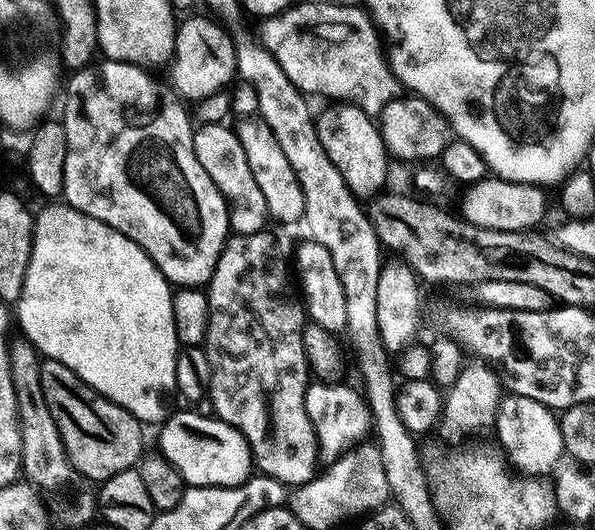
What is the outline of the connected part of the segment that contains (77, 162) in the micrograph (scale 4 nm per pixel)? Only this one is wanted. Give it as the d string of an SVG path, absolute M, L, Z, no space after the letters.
M101 60L102 63L92 63L83 68L79 68L69 85L69 97L64 107L64 117L62 124L65 129L65 137L68 140L68 155L64 165L64 189L63 200L69 207L76 208L77 211L86 216L94 217L98 221L103 221L110 228L117 232L124 233L130 240L140 245L148 253L151 261L157 265L168 283L176 287L203 286L209 282L211 273L214 272L216 261L220 261L220 253L223 246L231 234L230 212L227 209L226 199L216 188L212 177L208 176L199 158L196 157L194 145L194 123L185 109L187 106L180 100L180 97L167 82L160 82L152 77L145 68L135 63L116 62L114 60Z

